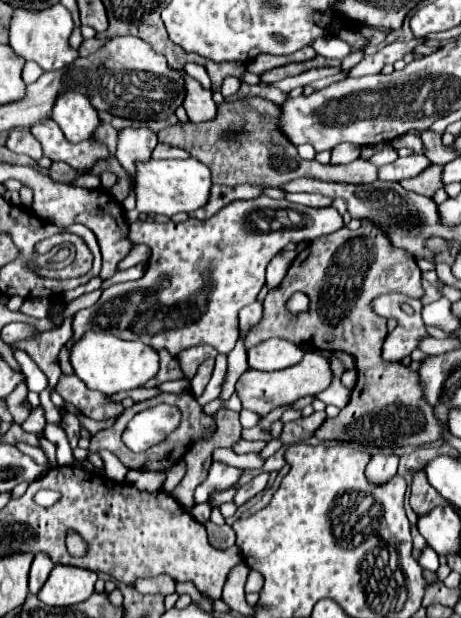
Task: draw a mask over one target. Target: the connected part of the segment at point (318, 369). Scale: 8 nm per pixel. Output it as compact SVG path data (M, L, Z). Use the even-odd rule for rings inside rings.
M314 351L314 353L306 353L300 363L296 363L288 369L280 369L280 371L272 371L272 373L248 369L236 383L236 395L242 401L242 409L250 409L250 411L258 413L260 417L264 417L272 409L282 407L282 405L292 405L300 397L318 395L322 389L326 389L330 385L330 381L332 381L332 371L330 371L328 359Z

